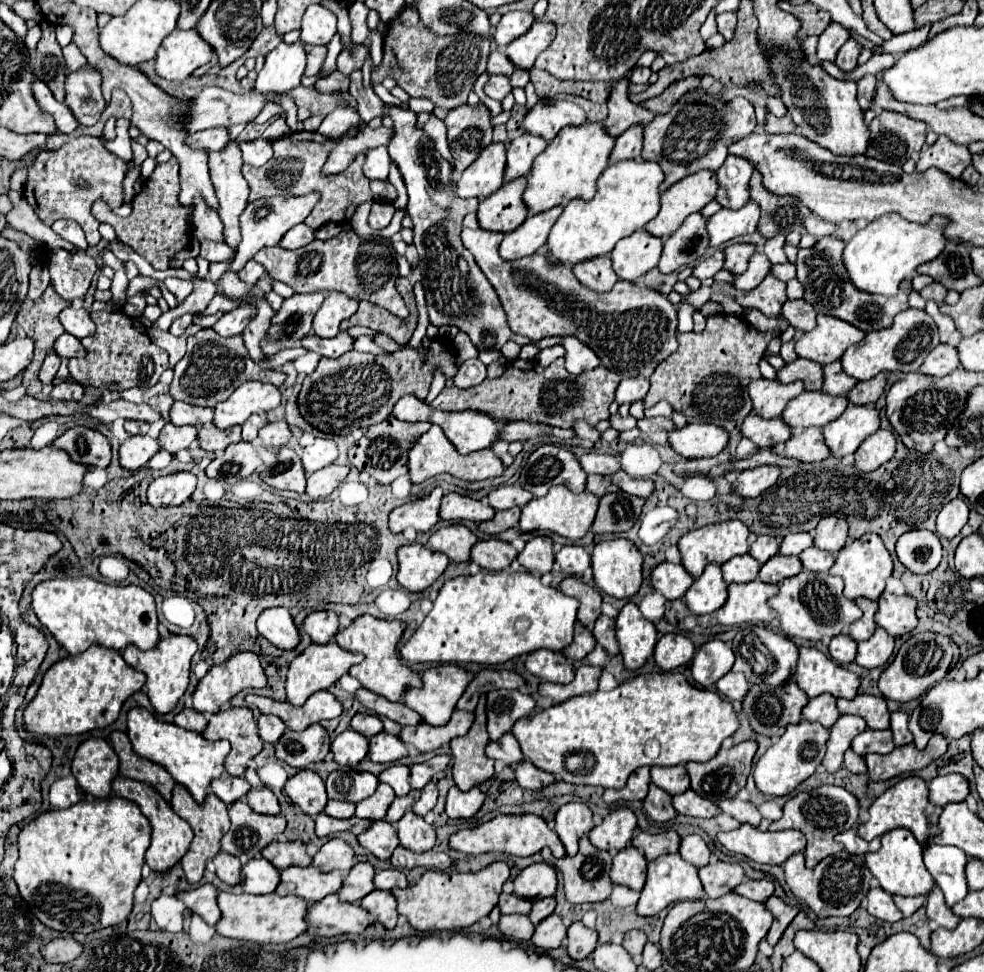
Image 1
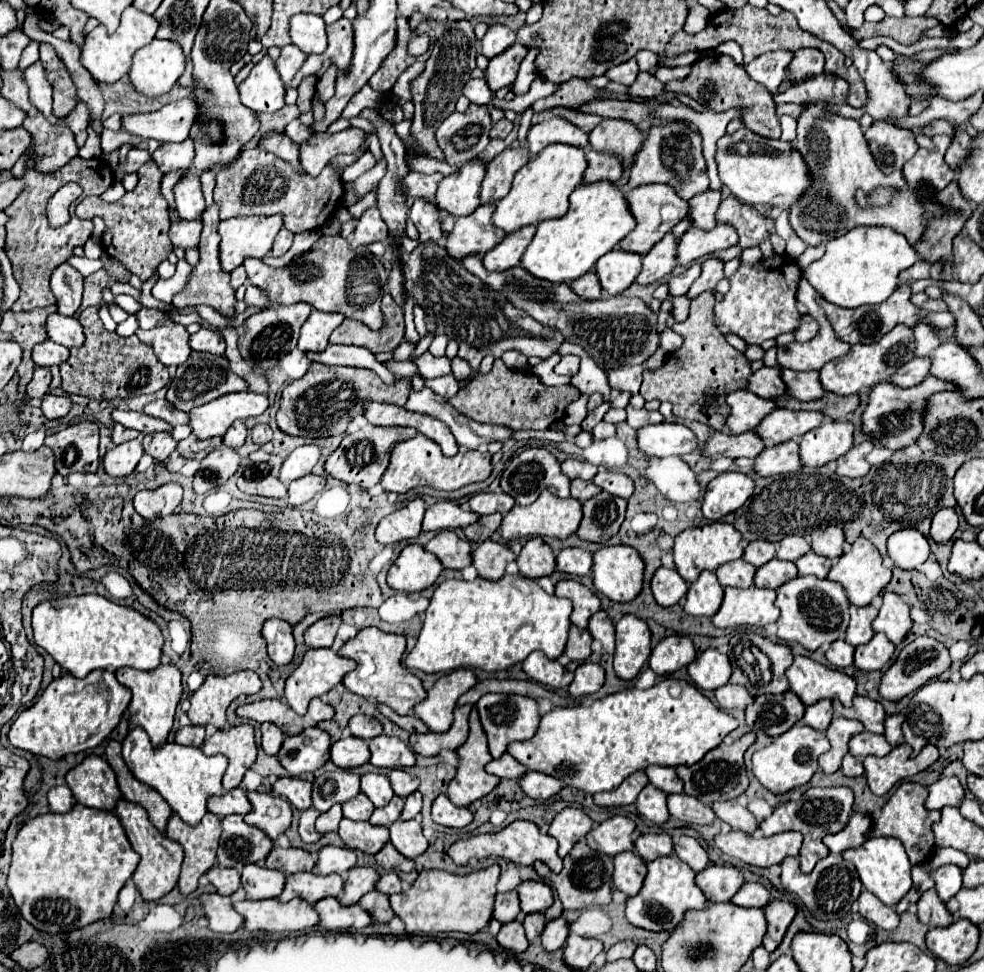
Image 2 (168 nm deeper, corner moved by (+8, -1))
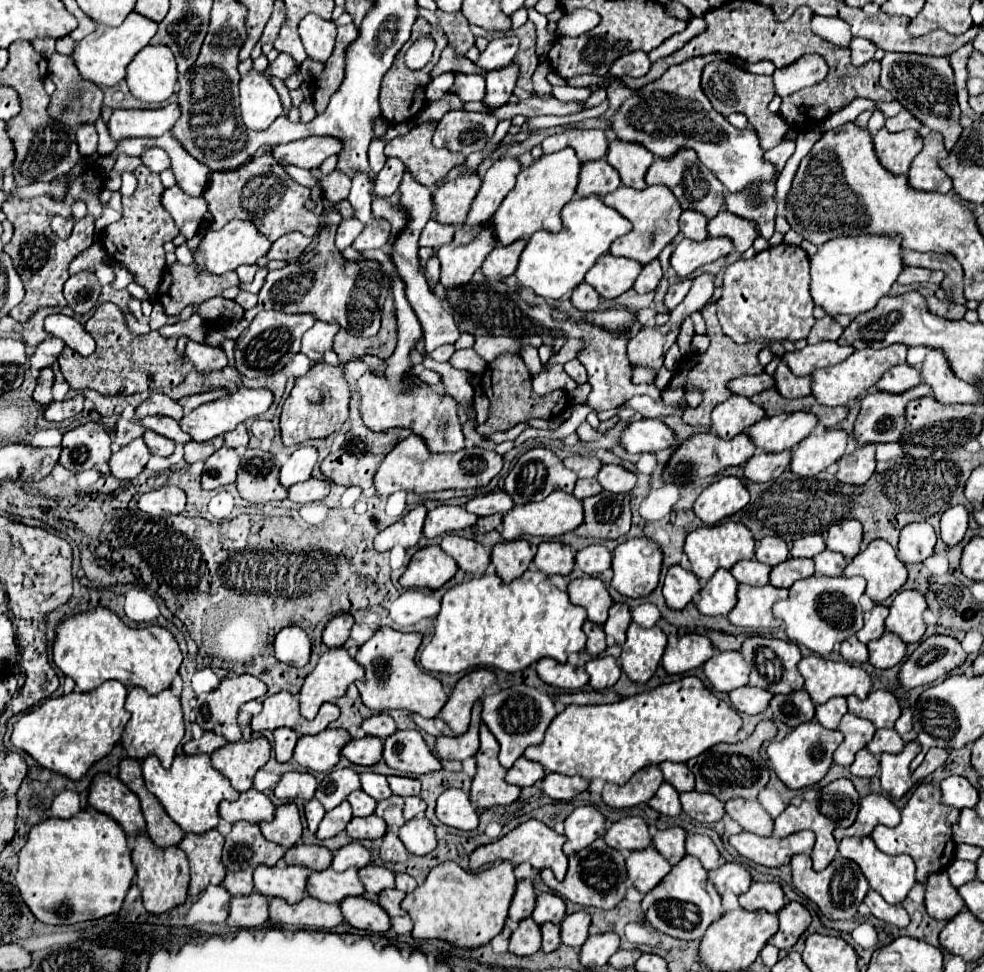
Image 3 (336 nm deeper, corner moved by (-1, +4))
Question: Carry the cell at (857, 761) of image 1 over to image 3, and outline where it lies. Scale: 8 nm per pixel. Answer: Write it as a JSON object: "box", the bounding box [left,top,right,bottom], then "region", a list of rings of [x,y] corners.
{"box":[850,748,880,778],"region":[[[866,748],[856,754],[854,764],[850,766],[852,776],[858,776],[858,778],[872,778],[872,776],[878,774],[878,770],[880,770],[880,760],[878,760],[878,756],[870,754]]]}

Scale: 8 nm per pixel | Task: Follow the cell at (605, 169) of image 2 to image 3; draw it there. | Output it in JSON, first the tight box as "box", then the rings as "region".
{"box":[576,160,620,198],"region":[[[596,160],[582,166],[580,182],[576,186],[576,196],[584,198],[586,194],[598,194],[602,198],[614,192],[618,186],[620,186],[618,172],[606,160]]]}

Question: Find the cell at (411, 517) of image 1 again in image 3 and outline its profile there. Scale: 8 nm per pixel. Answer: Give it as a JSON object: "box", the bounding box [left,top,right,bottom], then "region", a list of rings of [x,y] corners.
{"box":[374,504,426,552],"region":[[[418,504],[416,508],[412,508],[404,518],[400,518],[398,522],[394,522],[392,526],[388,526],[386,530],[382,530],[376,538],[374,538],[374,548],[378,552],[388,552],[392,550],[396,544],[402,548],[412,548],[418,544],[418,540],[422,538],[422,524],[426,518],[426,508],[422,504]]]}

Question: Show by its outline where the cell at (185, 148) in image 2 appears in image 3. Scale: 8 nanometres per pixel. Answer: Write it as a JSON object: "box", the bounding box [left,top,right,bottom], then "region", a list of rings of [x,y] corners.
{"box":[140,148,170,172],"region":[[[150,148],[146,150],[142,156],[140,156],[142,164],[154,172],[162,172],[166,168],[170,168],[170,160],[168,160],[168,154],[162,150],[162,148]]]}

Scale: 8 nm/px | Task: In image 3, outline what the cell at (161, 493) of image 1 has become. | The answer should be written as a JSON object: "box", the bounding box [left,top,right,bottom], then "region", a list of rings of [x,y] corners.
{"box":[138,486,186,516],"region":[[[162,486],[140,496],[138,508],[150,516],[180,514],[186,504],[186,494],[178,486]]]}

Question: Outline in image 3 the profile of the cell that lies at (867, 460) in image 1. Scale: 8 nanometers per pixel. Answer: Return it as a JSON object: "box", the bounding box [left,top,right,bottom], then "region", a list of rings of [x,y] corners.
{"box":[836,444,874,486],"region":[[[866,444],[856,448],[852,454],[844,454],[838,460],[838,472],[836,478],[846,484],[862,486],[868,482],[868,478],[874,474],[874,444]]]}

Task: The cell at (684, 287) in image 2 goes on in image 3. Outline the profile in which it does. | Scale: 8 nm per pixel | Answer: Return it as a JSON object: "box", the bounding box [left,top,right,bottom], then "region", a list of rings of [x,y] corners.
{"box":[664,280,692,310],"region":[[[680,280],[680,282],[672,284],[672,286],[668,288],[666,296],[664,296],[664,306],[666,306],[668,310],[674,310],[674,308],[684,300],[684,296],[686,296],[688,290],[690,290],[690,286],[692,286],[690,280]]]}

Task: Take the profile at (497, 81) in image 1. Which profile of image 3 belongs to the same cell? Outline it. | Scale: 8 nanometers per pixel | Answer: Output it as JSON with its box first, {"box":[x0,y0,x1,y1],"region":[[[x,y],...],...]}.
{"box":[452,74,486,102],"region":[[[458,74],[452,90],[462,102],[480,100],[486,94],[486,82],[484,82],[484,76],[480,74]]]}

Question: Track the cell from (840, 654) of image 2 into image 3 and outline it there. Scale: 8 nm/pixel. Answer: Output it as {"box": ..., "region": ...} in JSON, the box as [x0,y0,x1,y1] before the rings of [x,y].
{"box":[840,636,868,662],"region":[[[856,636],[854,638],[848,638],[846,642],[842,642],[842,648],[840,648],[840,654],[846,662],[868,662],[868,648],[866,644],[862,644]]]}

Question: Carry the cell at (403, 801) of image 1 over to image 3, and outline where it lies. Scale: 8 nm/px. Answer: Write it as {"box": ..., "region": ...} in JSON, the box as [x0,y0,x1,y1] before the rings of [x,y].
{"box":[374,796,406,828],"region":[[[392,796],[386,800],[378,800],[374,814],[380,816],[390,828],[400,828],[406,822],[402,816],[402,806],[404,806],[404,798]]]}

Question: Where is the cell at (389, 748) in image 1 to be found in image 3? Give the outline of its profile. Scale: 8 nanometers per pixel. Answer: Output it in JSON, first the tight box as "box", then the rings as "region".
{"box":[384,730,442,776],"region":[[[398,730],[384,740],[384,762],[406,776],[420,776],[442,770],[436,754],[430,752],[418,730]]]}

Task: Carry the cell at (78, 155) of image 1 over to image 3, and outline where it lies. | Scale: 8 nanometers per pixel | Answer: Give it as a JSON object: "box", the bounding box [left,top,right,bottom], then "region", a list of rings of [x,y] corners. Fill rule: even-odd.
{"box":[2,168,102,322],"region":[[[92,168],[84,172],[80,178],[72,180],[64,202],[56,202],[50,196],[40,196],[40,198],[14,198],[2,204],[2,212],[6,214],[6,220],[14,224],[14,236],[2,250],[12,258],[14,268],[18,270],[18,276],[22,278],[26,290],[24,300],[10,310],[10,316],[14,320],[28,322],[34,316],[34,312],[42,306],[60,306],[60,308],[66,306],[66,300],[62,296],[62,286],[70,276],[68,274],[70,262],[94,242],[94,220],[102,214],[102,206],[98,200],[100,190],[102,190],[102,176]],[[76,200],[82,200],[86,204],[86,216],[74,222],[74,230],[68,240],[60,240],[50,228],[50,220],[54,214],[72,218],[72,204]]]}

